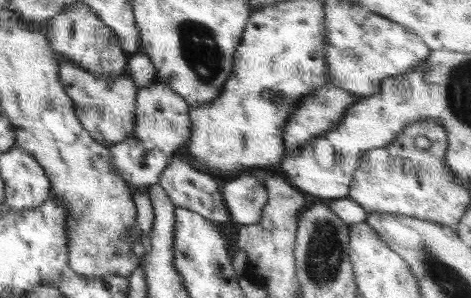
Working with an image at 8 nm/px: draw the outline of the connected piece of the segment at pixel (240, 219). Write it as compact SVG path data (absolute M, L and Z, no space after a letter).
M246 172L225 180L221 188L234 223L238 226L249 225L261 219L268 200L263 181Z

